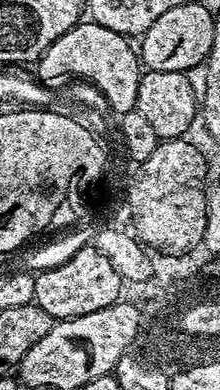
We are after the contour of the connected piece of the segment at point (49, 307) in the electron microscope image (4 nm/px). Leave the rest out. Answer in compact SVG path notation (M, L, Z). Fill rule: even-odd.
M96 246L79 250L74 257L53 269L38 271L33 281L35 282L33 303L47 310L47 314L51 314L54 321L83 318L83 314L95 314L95 310L107 310L107 306L116 304L122 299L121 275Z

